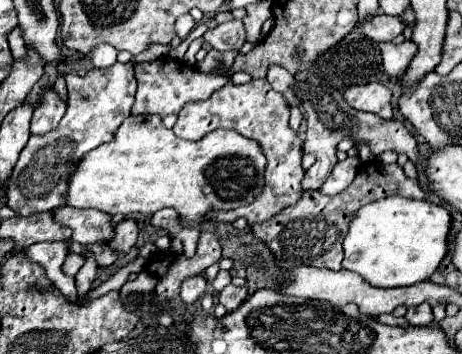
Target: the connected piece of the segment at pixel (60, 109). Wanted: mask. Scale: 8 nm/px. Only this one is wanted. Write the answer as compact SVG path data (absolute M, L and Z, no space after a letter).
M47 87L41 93L41 103L33 111L31 133L33 135L43 135L45 131L51 131L53 127L57 127L57 123L65 115L65 109L67 109L65 99L59 97L53 87Z

